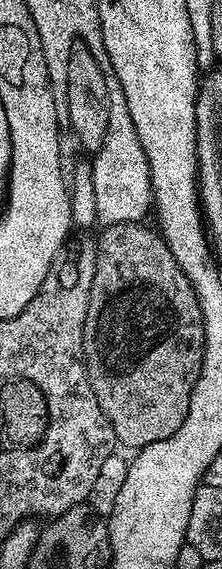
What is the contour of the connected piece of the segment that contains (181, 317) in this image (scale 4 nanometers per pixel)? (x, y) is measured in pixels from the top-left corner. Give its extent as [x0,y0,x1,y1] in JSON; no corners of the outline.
[83,222,205,451]

